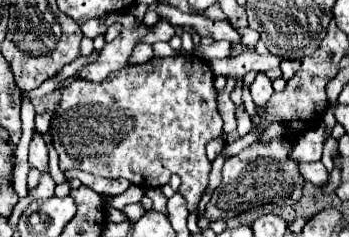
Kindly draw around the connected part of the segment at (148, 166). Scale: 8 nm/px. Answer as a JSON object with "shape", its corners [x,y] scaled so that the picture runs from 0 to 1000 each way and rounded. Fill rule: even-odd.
{"shape":[[[501,232],[467,249],[433,249],[404,274],[318,308],[301,342],[209,342],[181,376],[169,451],[158,460],[146,570],[169,646],[175,722],[226,713],[272,747],[341,755],[358,747],[381,781],[467,789],[484,747],[507,730],[519,747],[513,814],[542,831],[542,890],[564,882],[570,831],[599,772],[605,696],[559,696],[564,671],[587,671],[587,612],[639,561],[639,502],[622,460],[622,376],[610,359],[616,316],[599,266],[564,232]]]}

